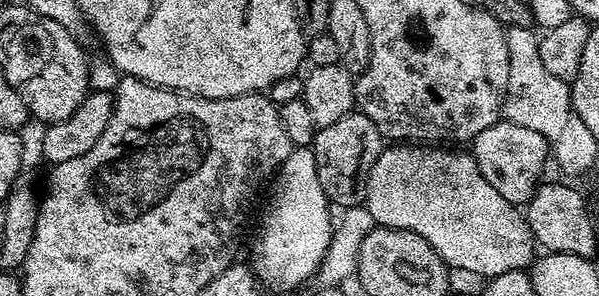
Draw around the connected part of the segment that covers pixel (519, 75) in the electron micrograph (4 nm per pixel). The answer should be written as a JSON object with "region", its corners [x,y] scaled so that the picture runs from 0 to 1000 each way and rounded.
{"region":[[[851,88],[843,122],[845,159],[850,166],[850,277],[840,321],[838,389],[845,409],[902,446],[913,470],[923,473],[937,453],[947,402],[957,385],[952,280],[925,257],[905,213],[900,128],[891,98]]]}

